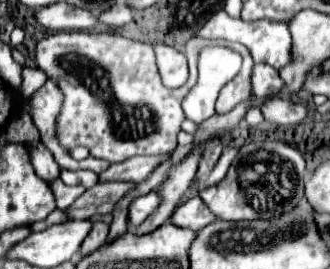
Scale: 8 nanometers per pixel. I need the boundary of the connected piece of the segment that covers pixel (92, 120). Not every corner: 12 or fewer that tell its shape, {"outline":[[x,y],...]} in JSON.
{"outline":[[58,32],[36,64],[64,90],[60,140],[110,164],[170,154],[210,40],[170,90],[154,50]]}

